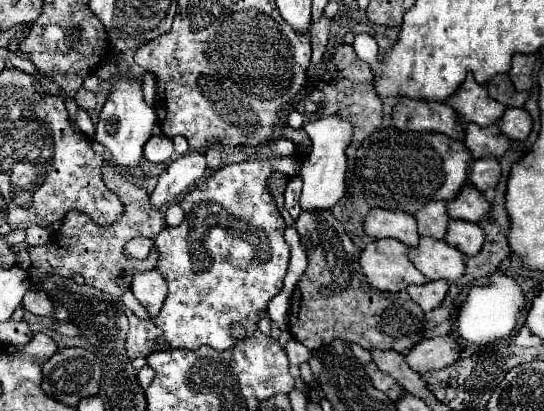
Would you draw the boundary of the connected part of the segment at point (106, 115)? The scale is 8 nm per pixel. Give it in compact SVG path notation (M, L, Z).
M104 63L96 71L98 79L112 81L112 89L108 93L108 99L98 115L96 123L96 135L94 141L100 141L110 153L112 161L120 167L134 167L142 159L142 147L152 137L152 127L158 121L154 107L146 105L142 99L142 83L136 79L122 79L120 69L114 63Z

